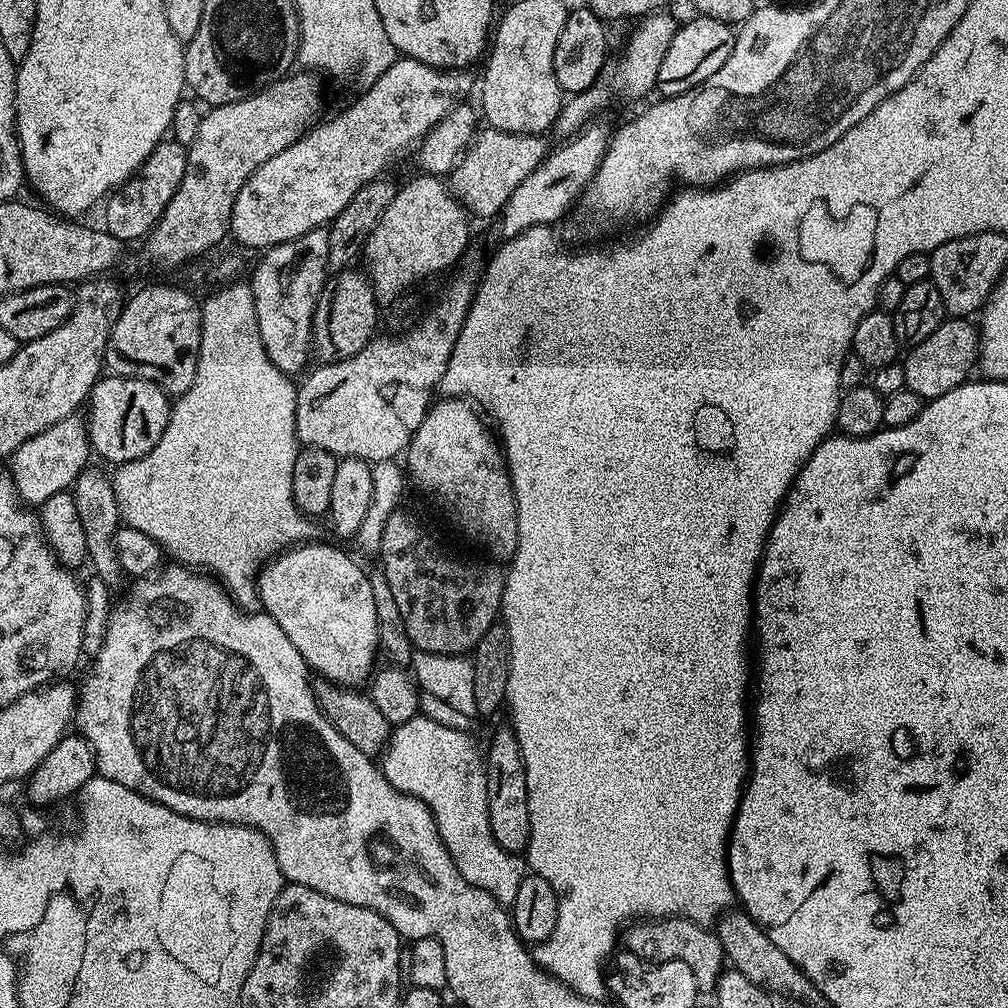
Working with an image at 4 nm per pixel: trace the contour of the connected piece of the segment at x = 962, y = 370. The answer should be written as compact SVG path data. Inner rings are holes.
M946 318L926 342L911 345L907 352L902 360L906 374L904 388L927 402L954 390L973 375L980 359L980 333L971 319Z

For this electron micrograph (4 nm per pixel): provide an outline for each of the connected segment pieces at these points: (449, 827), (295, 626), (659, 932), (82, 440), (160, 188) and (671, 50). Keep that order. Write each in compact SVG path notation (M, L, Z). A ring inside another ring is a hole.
M418 714L410 718L410 722L393 727L387 749L382 756L382 774L392 788L405 792L407 796L418 798L428 805L432 817L436 820L435 832L440 835L440 841L458 866L462 878L466 878L466 882L470 882L475 888L486 890L495 900L508 906L518 895L518 886L522 886L526 868L517 853L502 850L502 846L498 846L498 842L490 834L486 760L482 755L481 745L479 748L470 737L468 732L450 730L450 726L438 726L438 722L430 722L430 718Z
M305 542L289 547L271 562L261 567L256 578L258 604L274 622L278 622L280 632L294 642L298 654L307 662L309 669L317 677L330 680L341 688L359 689L369 683L373 675L372 663L380 648L378 638L378 614L374 614L374 590L372 577L360 569L360 564L352 556L347 556L332 544L312 544Z
M684 916L644 918L639 923L629 923L623 929L622 944L625 944L629 948L627 951L641 962L661 964L673 960L690 966L694 982L701 993L711 993L720 975L726 971L722 942L717 938L715 931L703 924L695 924L693 920L687 920Z
M73 414L62 418L62 422L54 422L54 426L42 430L42 434L22 442L19 450L10 457L10 479L25 505L39 506L46 502L46 498L71 489L77 477L89 465L88 456L90 457L90 445L85 417Z
M171 138L161 140L160 145L150 154L150 158L146 158L143 166L136 171L136 175L131 176L121 188L117 188L103 201L103 227L107 232L121 242L143 241L162 218L178 186L182 186L182 174L186 174L187 157L188 149L185 145Z
M693 15L693 20L688 20L679 25L666 50L666 58L662 58L662 66L658 70L655 91L661 97L677 96L697 88L710 74L722 70L726 58L730 58L730 50L734 50L736 32L729 25L718 22L709 16Z

